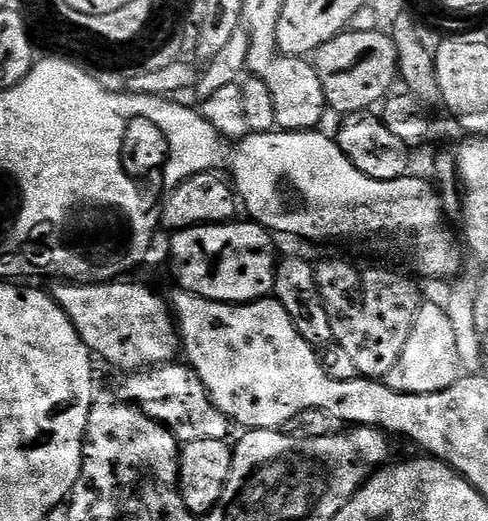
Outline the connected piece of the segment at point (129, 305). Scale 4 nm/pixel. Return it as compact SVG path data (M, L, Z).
M62 281L53 284L52 298L58 304L58 308L62 310L72 321L72 325L76 329L76 333L82 338L82 344L90 350L91 356L103 359L110 367L119 367L119 372L133 373L143 369L156 367L164 363L173 363L180 355L180 336L176 326L176 320L172 314L171 308L168 306L165 298L161 299L156 292L150 287L145 287L142 283L126 283L130 281L115 281L113 283L65 283Z

